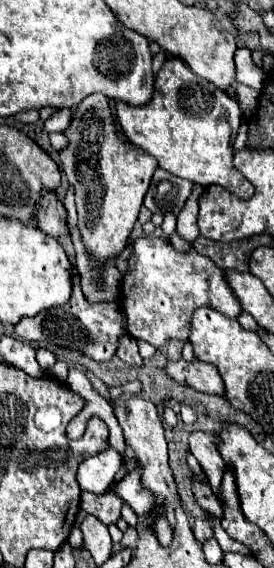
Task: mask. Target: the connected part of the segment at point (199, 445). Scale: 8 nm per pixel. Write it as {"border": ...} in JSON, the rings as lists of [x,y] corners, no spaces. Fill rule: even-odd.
{"border":[[[204,431],[190,433],[188,443],[190,443],[190,451],[194,453],[194,457],[198,459],[198,463],[202,465],[204,473],[208,475],[212,491],[216,491],[216,487],[220,487],[220,479],[222,479],[222,473],[226,469],[226,463],[222,459],[216,443]]]}

